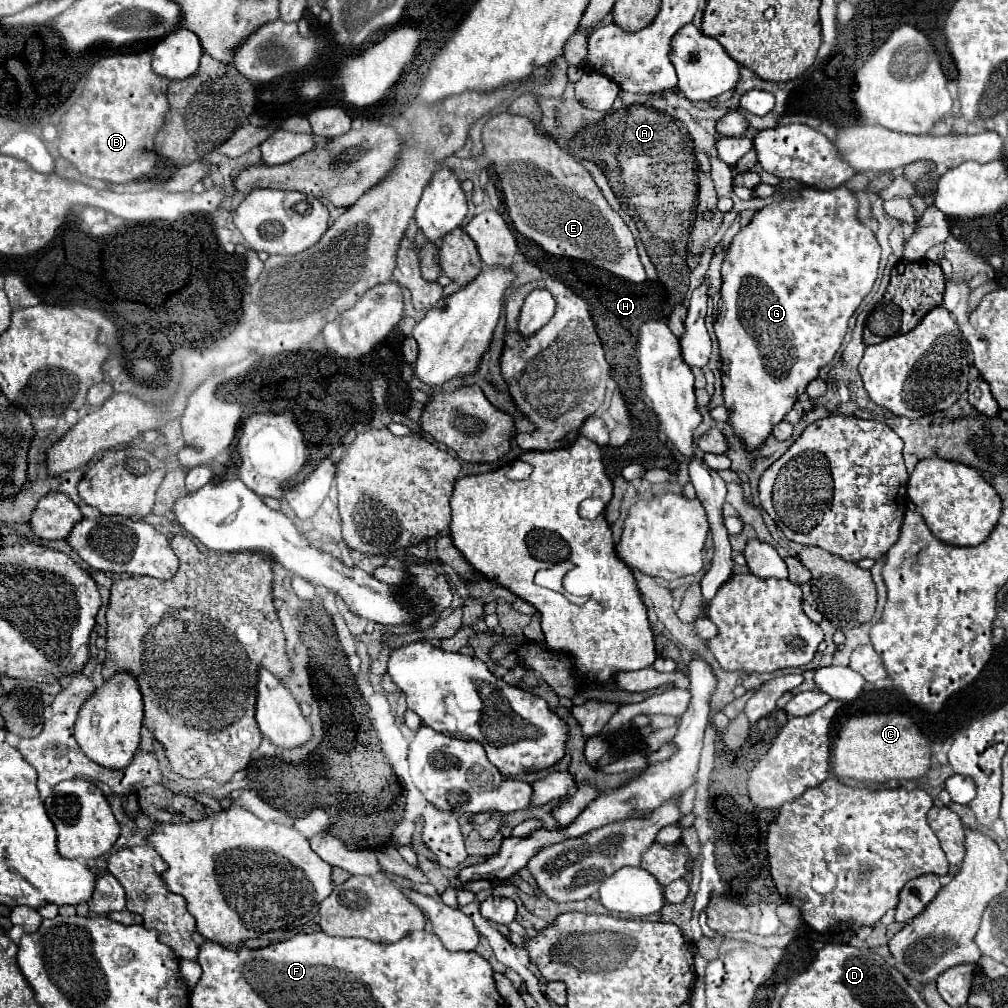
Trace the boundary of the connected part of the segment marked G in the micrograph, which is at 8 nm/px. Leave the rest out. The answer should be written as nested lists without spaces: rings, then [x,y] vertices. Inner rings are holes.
[[[844,186],[832,188],[832,190],[816,190],[816,188],[804,188],[800,192],[800,198],[792,202],[772,202],[764,206],[752,222],[742,228],[724,258],[722,264],[722,290],[720,290],[720,302],[718,302],[718,314],[714,320],[714,332],[720,344],[720,358],[722,358],[722,386],[724,386],[724,404],[730,410],[730,424],[736,430],[736,434],[742,438],[742,442],[748,446],[748,450],[756,450],[766,436],[770,436],[772,428],[782,422],[786,412],[794,406],[798,396],[806,392],[806,386],[818,378],[818,372],[822,366],[826,366],[834,354],[838,352],[846,330],[848,330],[848,320],[854,314],[854,310],[860,306],[864,296],[872,290],[876,276],[878,276],[878,264],[880,264],[880,244],[870,228],[858,222],[856,218],[856,198],[852,192]]]

